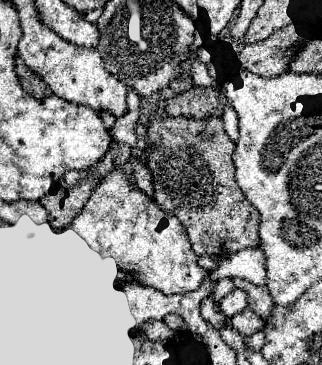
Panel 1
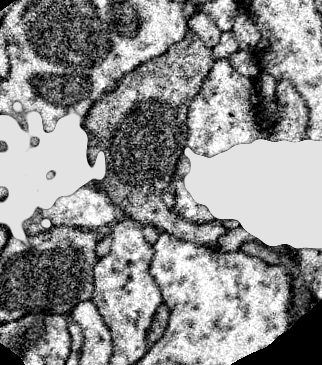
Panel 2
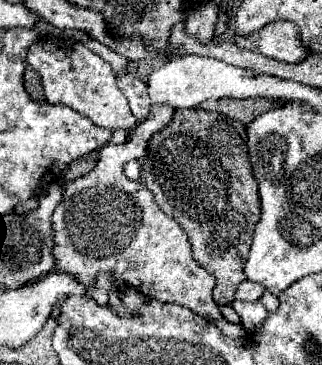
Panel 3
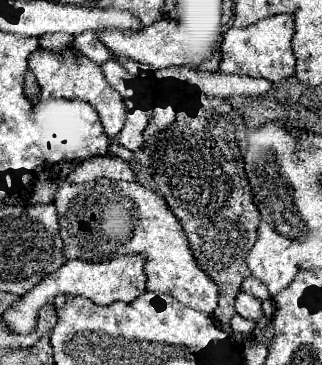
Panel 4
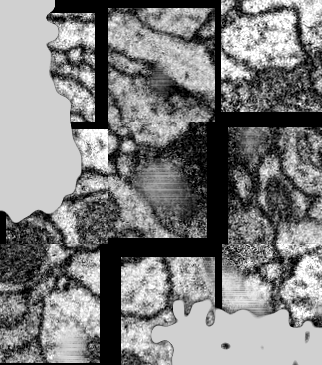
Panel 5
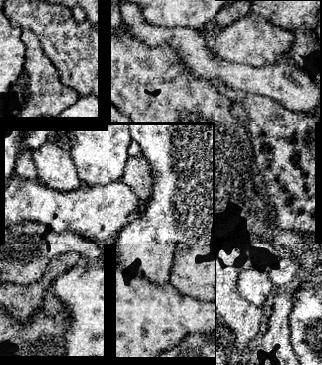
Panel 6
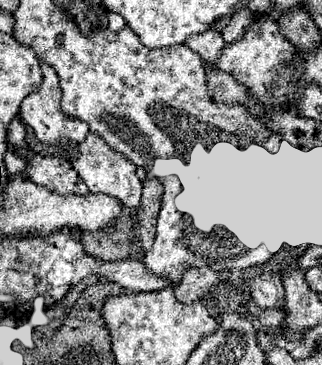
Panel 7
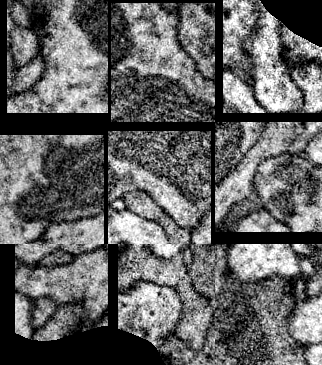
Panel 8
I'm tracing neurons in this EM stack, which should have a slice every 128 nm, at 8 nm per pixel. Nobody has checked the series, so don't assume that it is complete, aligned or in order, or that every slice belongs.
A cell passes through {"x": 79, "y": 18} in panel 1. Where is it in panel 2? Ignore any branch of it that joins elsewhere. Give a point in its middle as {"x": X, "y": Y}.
{"x": 94, "y": 353}

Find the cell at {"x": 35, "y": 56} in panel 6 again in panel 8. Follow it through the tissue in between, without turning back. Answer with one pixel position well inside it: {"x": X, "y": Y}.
{"x": 31, "y": 249}

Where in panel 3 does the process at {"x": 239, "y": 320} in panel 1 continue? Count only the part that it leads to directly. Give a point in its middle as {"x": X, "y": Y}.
{"x": 253, "y": 315}

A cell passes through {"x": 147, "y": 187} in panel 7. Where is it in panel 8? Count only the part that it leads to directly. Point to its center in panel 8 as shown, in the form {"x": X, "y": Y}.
{"x": 244, "y": 338}

